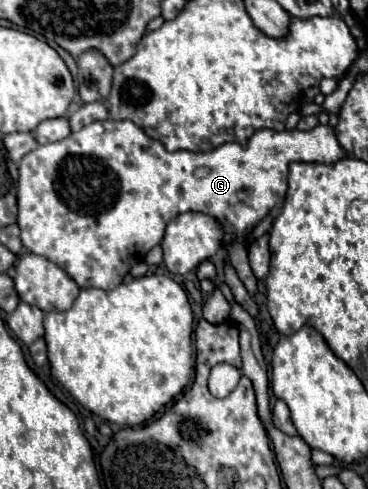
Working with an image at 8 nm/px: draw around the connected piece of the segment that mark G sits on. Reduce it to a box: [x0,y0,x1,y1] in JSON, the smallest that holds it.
[17,120,347,290]

